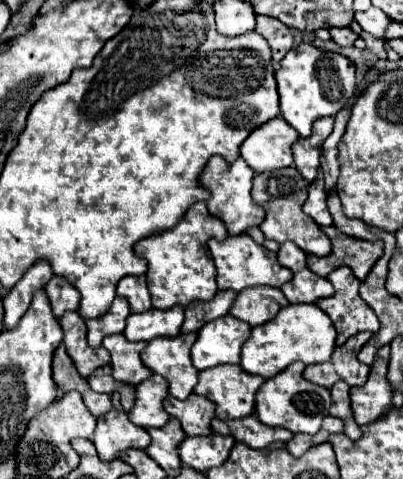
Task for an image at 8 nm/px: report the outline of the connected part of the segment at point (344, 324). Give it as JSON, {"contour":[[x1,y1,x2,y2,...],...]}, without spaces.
{"contour":[[347,267,329,273,329,281,335,287,335,295,317,301,317,305,331,317,337,329,337,345,361,331,377,333,381,325,375,311,359,295,361,281]]}

